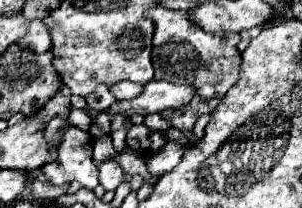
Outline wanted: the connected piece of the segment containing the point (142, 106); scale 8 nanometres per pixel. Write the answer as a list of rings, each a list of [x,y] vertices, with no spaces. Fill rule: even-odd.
[[[150,80],[144,86],[144,92],[126,102],[114,102],[110,106],[110,114],[152,114],[164,110],[176,110],[190,102],[194,96],[192,84],[168,84],[166,80]]]

